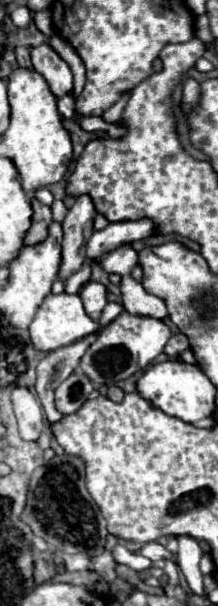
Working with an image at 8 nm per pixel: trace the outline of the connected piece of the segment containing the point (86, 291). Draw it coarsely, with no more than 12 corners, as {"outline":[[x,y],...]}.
{"outline":[[90,280],[80,294],[86,314],[98,320],[108,290],[100,282]]}

